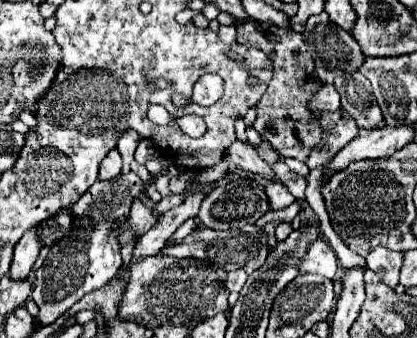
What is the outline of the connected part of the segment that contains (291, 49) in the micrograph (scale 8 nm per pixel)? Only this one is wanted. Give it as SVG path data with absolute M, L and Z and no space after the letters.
M245 19L237 23L237 43L257 47L273 61L273 79L269 81L269 87L257 105L257 119L253 125L255 131L265 141L269 141L283 159L293 157L305 161L311 149L321 141L321 129L315 123L317 113L307 111L307 101L311 93L323 83L317 79L315 65L311 55L307 53L303 37L299 33L293 33L291 29L281 29L263 21Z

